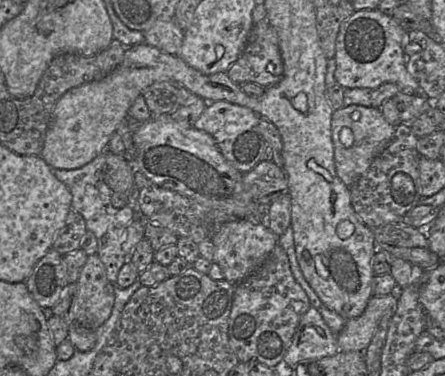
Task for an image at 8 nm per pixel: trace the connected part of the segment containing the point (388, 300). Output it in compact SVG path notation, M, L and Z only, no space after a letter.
M396 286L389 295L372 295L360 316L347 319L341 331L337 333L339 350L364 352L373 338L382 315L386 310L396 308L401 290Z

